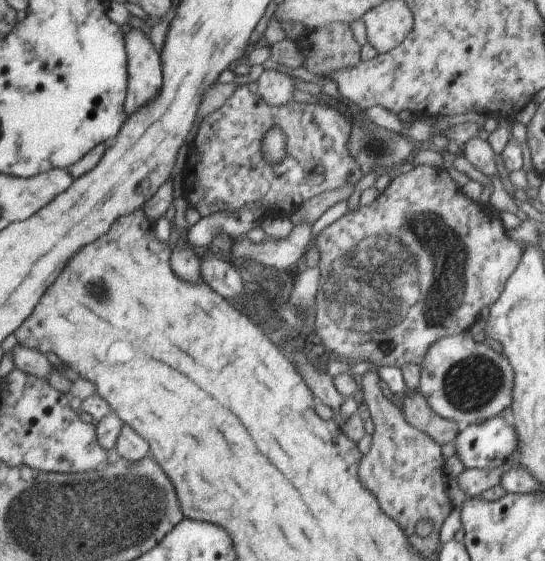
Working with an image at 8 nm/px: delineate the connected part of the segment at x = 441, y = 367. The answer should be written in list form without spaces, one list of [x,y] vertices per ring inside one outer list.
[[[468,331],[442,337],[426,351],[420,366],[420,387],[428,407],[439,417],[466,426],[475,421],[495,417],[510,405],[513,395],[513,367],[503,354],[476,343]]]

